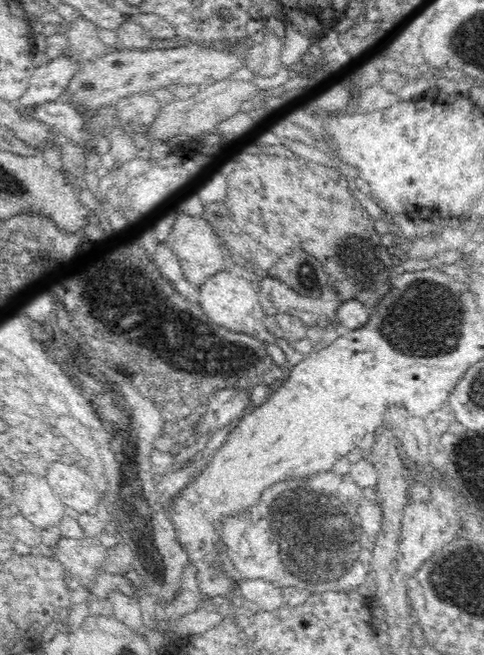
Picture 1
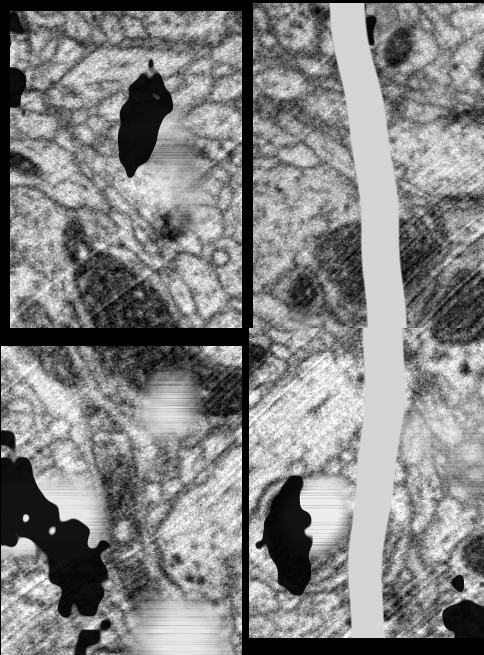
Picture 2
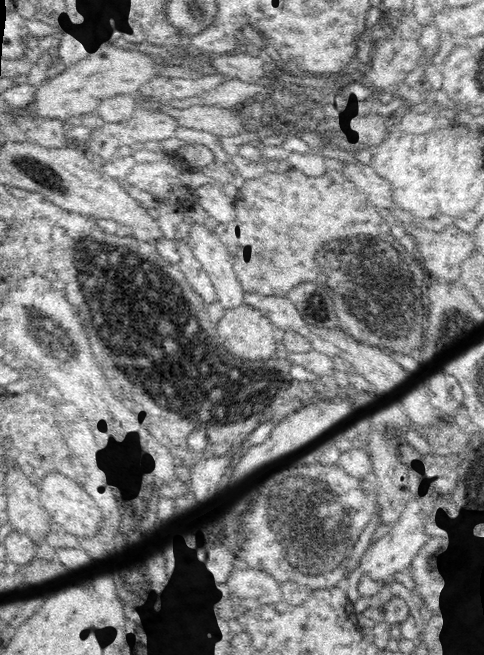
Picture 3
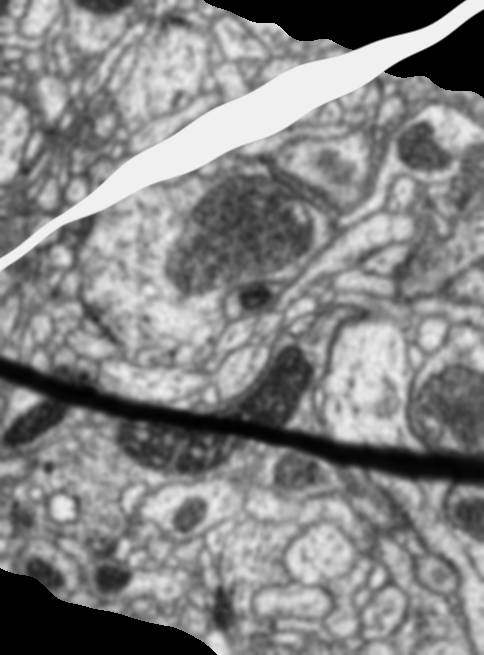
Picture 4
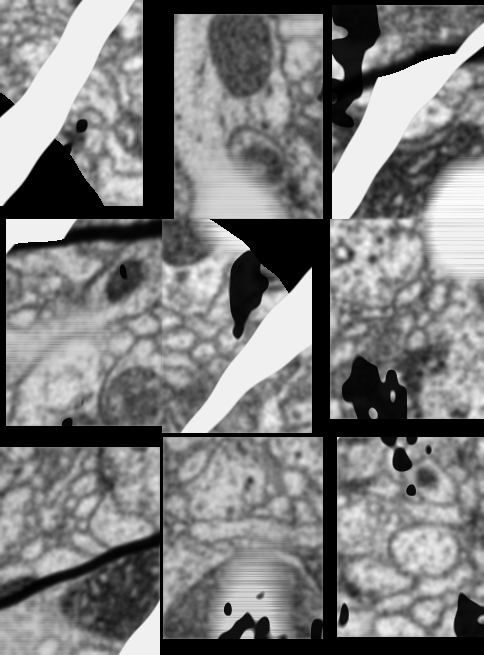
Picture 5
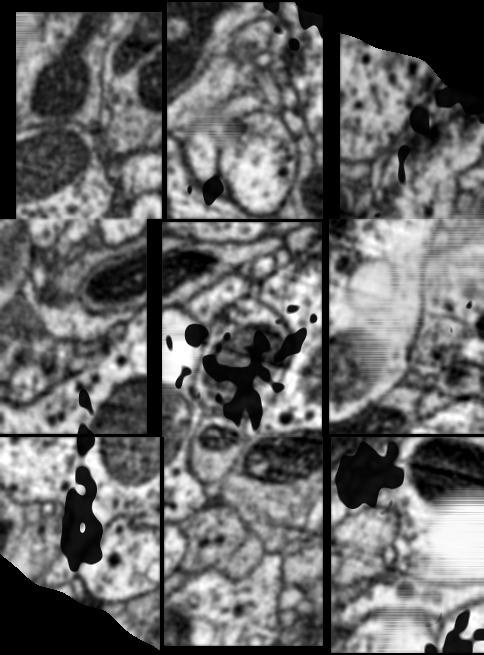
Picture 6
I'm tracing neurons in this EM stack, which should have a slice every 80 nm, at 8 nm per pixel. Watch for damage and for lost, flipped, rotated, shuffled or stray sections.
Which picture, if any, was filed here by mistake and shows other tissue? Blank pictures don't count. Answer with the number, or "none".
6

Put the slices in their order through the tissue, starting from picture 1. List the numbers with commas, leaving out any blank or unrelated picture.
1, 2, 3, 4, 5

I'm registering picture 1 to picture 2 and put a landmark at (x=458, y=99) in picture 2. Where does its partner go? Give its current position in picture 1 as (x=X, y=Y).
(x=427, y=78)

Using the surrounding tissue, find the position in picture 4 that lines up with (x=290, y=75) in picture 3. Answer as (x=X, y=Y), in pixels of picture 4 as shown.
(x=8, y=189)

